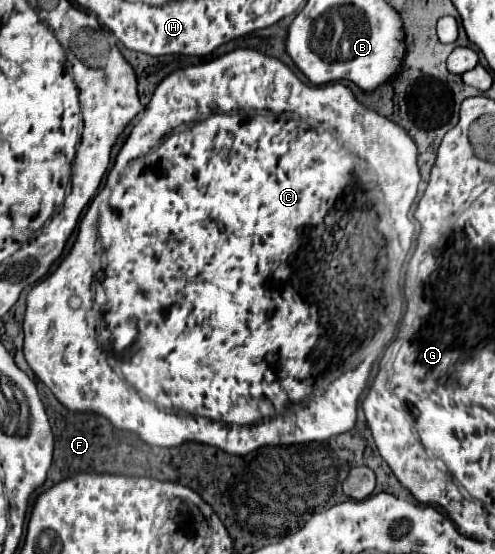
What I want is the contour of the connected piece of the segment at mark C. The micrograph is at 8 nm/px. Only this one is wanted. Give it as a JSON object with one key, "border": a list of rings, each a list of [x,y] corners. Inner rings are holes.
{"border":[[[243,48],[207,64],[175,70],[157,86],[149,108],[119,150],[103,189],[83,216],[75,246],[61,260],[57,270],[27,294],[27,312],[23,320],[23,352],[27,364],[63,406],[101,414],[111,420],[113,426],[139,434],[151,446],[179,446],[193,440],[217,446],[229,454],[249,454],[267,444],[301,444],[349,432],[355,426],[359,394],[369,387],[373,362],[380,359],[389,340],[395,336],[404,309],[402,288],[405,270],[415,251],[412,214],[419,180],[417,146],[411,142],[411,136],[401,126],[361,106],[353,92],[341,82],[325,86],[303,84],[281,60]],[[331,128],[339,134],[347,150],[339,146],[337,134]],[[355,216],[361,216],[361,226],[355,224]]]}

